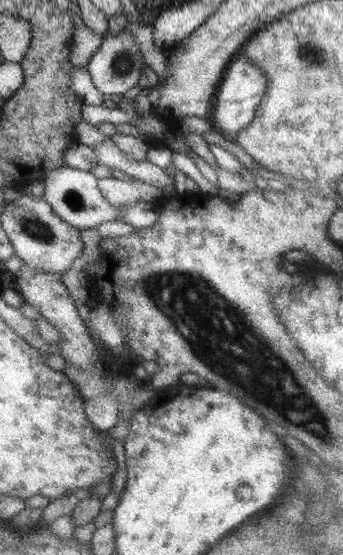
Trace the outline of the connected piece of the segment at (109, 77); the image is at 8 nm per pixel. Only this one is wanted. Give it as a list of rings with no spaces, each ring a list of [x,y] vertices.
[[[126,27],[116,35],[107,32],[102,35],[99,48],[86,64],[86,71],[95,85],[95,89],[109,97],[110,94],[123,94],[123,92],[134,88],[144,66],[143,56]]]

